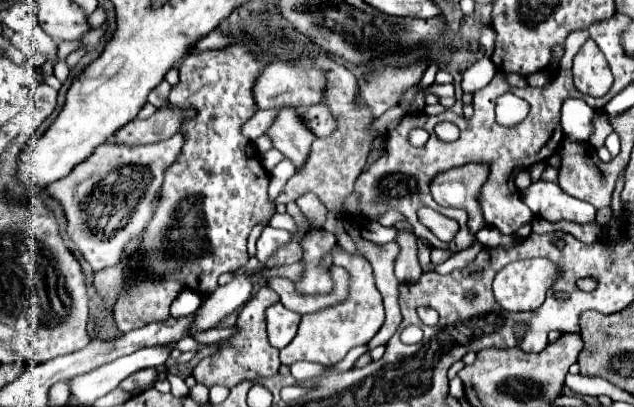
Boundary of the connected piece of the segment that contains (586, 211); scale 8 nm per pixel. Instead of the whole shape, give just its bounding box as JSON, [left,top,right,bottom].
[523,181,597,223]

